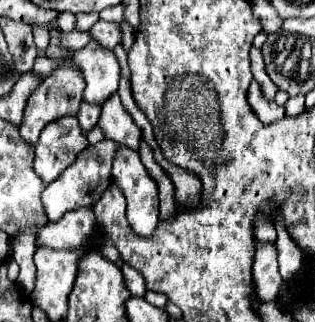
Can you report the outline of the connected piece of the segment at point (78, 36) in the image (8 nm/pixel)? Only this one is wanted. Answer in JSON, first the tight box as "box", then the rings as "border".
{"box":[61,29,91,51],"border":[[[77,29],[71,33],[63,33],[63,37],[61,37],[61,43],[65,43],[65,47],[75,49],[75,51],[85,47],[89,41],[91,41],[89,31],[77,31]]]}

